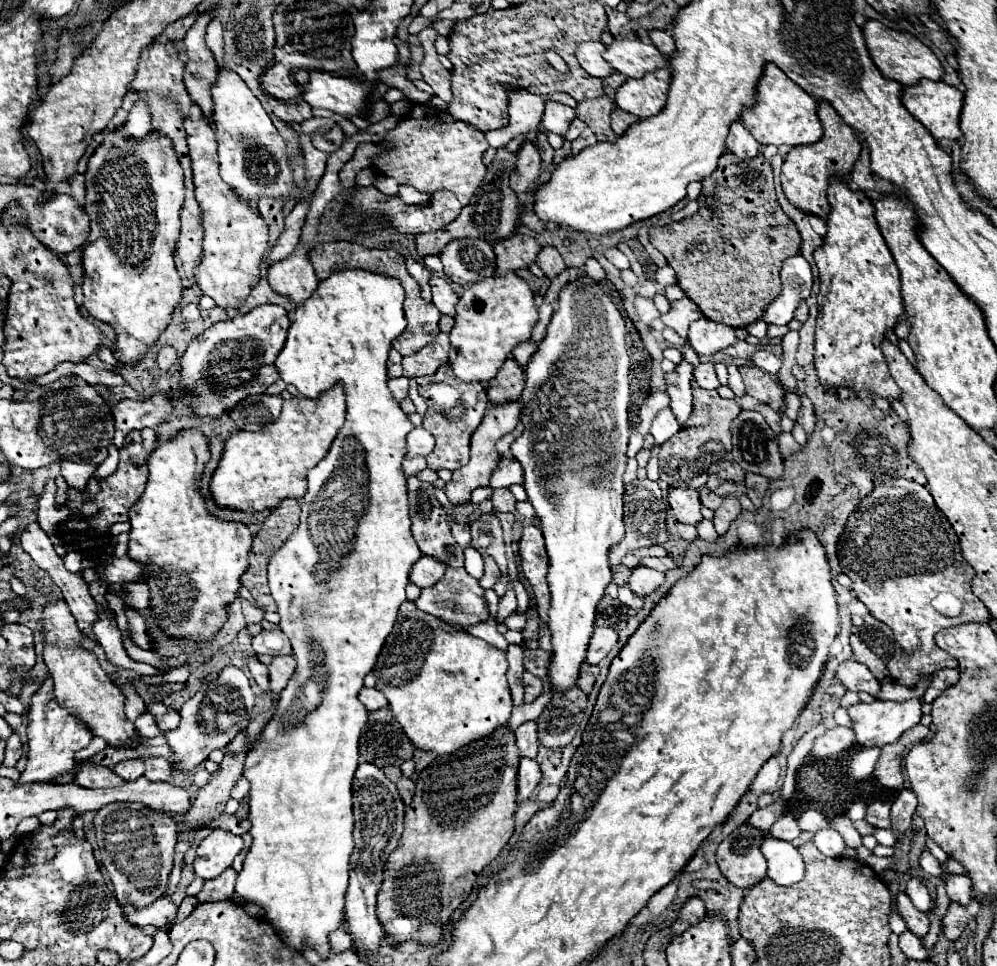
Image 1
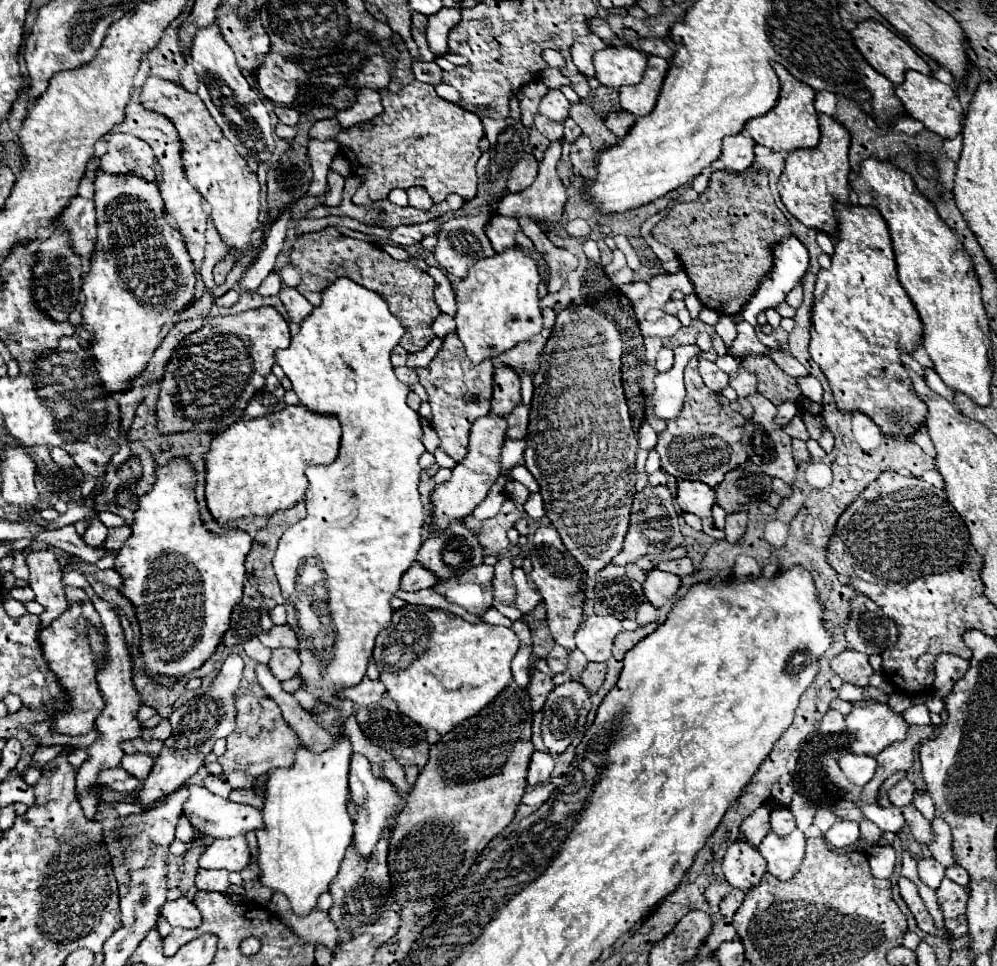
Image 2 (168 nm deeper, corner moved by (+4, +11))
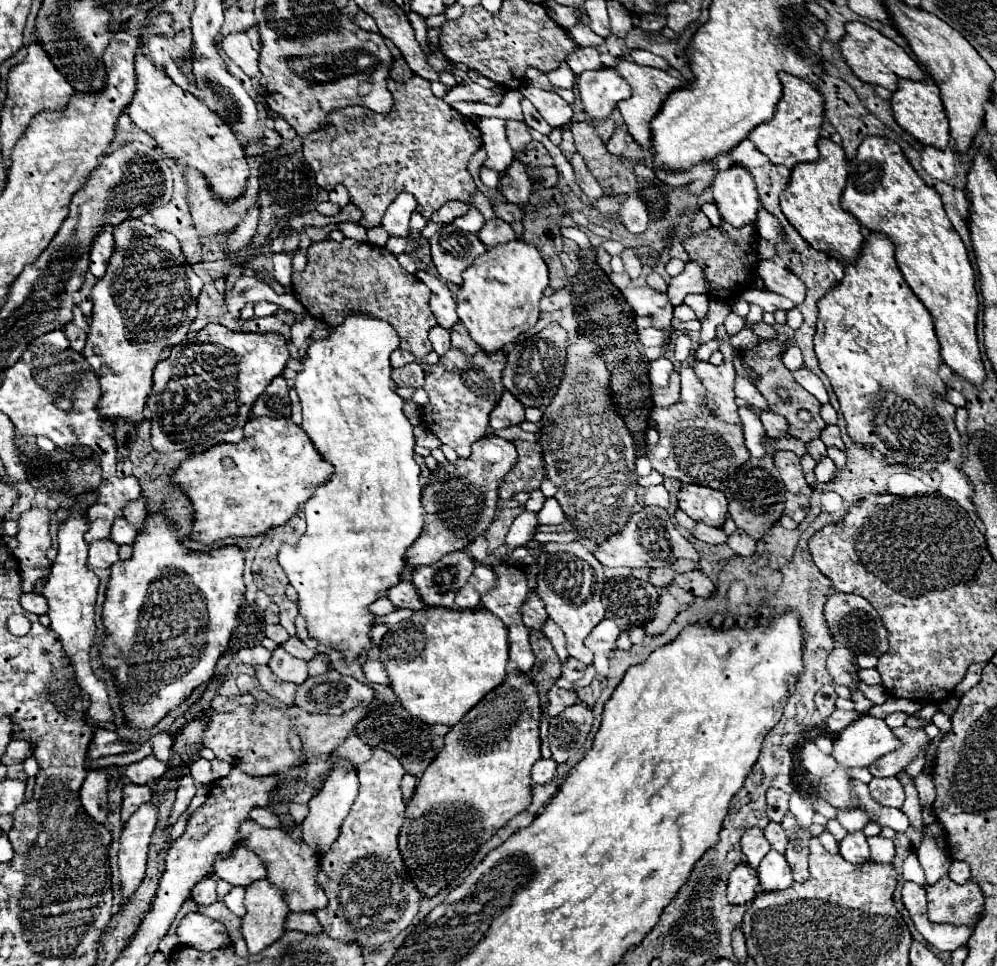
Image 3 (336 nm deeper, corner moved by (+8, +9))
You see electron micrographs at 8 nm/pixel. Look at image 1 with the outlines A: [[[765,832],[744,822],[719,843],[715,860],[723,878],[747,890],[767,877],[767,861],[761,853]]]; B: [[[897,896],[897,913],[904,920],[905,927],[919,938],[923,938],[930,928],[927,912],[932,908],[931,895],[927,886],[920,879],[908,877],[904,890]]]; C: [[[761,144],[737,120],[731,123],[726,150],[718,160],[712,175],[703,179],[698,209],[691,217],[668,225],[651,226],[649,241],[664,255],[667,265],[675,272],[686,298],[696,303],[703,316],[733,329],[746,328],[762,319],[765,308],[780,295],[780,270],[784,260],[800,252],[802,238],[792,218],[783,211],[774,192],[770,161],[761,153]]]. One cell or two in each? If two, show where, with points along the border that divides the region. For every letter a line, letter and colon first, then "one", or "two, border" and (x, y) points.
A: one
B: two, border (904, 889), (904, 893), (910, 902), (918, 910), (926, 913)
C: two, border (727, 152), (730, 151), (738, 159), (752, 157), (760, 152)

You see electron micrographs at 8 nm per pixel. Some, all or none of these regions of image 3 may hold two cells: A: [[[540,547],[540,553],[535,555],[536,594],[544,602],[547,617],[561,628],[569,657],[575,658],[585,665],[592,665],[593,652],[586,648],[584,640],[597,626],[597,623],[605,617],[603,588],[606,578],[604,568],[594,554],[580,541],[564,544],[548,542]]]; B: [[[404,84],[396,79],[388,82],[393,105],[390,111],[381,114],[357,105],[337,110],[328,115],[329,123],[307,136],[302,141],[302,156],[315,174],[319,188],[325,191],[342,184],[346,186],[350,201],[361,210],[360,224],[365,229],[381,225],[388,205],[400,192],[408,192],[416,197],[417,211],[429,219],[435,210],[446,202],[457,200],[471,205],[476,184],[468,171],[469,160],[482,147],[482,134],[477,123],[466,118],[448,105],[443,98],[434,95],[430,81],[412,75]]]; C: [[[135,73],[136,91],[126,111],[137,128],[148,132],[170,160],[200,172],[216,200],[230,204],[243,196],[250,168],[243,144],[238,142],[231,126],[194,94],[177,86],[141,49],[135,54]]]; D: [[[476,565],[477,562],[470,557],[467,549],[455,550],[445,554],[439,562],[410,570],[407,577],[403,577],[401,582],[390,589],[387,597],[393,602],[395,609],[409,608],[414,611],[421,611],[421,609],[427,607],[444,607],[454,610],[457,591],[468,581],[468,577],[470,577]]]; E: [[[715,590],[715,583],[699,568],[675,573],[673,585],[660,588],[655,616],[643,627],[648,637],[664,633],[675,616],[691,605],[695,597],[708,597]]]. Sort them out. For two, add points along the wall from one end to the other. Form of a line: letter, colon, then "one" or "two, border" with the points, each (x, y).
A: one
B: one
C: one
D: two, border (407, 576), (416, 592), (426, 607)
E: two, border (673, 584), (675, 583), (681, 588), (686, 589), (694, 597)

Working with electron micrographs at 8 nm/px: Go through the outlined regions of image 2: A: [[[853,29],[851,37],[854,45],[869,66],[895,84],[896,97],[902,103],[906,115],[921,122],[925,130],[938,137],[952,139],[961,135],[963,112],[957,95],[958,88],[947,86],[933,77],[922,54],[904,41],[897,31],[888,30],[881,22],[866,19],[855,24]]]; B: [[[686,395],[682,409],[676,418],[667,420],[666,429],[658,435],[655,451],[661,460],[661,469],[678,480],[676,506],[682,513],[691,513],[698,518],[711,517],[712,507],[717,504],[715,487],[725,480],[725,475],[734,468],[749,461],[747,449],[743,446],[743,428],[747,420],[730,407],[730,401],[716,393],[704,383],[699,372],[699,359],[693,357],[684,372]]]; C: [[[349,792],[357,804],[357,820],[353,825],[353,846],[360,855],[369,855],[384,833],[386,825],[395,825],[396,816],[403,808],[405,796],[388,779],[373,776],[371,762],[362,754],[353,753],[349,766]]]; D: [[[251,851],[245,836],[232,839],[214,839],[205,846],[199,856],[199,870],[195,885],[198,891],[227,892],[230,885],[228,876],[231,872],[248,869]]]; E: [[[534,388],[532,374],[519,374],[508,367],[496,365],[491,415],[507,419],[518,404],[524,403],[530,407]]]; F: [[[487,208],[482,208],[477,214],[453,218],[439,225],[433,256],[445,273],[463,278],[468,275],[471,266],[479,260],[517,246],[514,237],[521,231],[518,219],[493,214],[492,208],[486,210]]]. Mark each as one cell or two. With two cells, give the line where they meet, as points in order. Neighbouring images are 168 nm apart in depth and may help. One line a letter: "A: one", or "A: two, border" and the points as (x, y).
A: two, border (931, 74), (910, 69), (904, 75), (903, 80), (895, 85)
B: two, border (678, 481), (684, 479), (698, 480), (714, 488)
C: one
D: two, border (200, 868), (223, 868), (228, 873)
E: two, border (520, 374), (520, 388), (521, 402)
F: two, border (492, 213), (483, 229), (495, 252)

